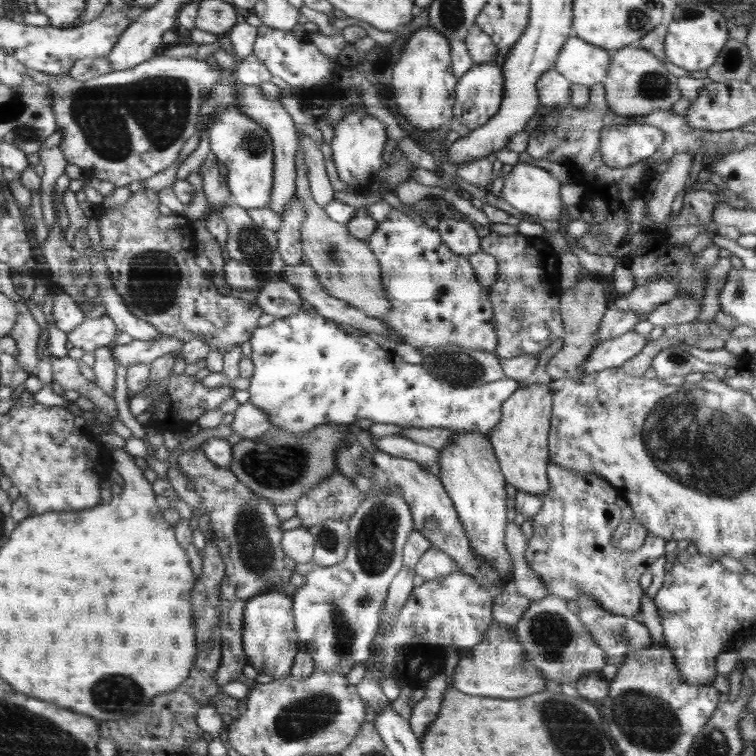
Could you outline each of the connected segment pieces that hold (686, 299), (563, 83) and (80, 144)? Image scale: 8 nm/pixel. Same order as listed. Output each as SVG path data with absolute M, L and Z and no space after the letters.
M686 294L686 296L678 295L661 304L645 317L653 326L666 327L691 322L698 317L700 312L702 312L702 300L696 300Z
M547 70L537 81L539 104L547 107L567 107L570 103L571 86L572 84L562 74L556 73L556 70Z
M155 54L133 68L117 72L112 70L81 81L65 77L66 74L60 75L58 81L46 86L51 88L57 129L62 129L64 133L59 148L67 164L79 166L87 178L112 182L117 187L128 187L131 182L145 181L166 170L178 160L184 143L196 131L196 124L200 120L201 97L208 95L210 98L211 88L221 78L221 69L212 70L204 60L191 57L172 58Z

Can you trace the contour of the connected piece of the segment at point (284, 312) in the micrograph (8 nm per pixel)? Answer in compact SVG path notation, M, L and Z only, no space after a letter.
M270 281L259 288L254 305L258 305L262 312L272 314L276 318L292 316L302 309L303 298L298 289L288 281Z

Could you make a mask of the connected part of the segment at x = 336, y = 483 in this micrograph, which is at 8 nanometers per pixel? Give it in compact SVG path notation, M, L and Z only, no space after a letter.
M336 471L318 486L310 488L294 505L301 526L309 529L330 519L348 522L364 499L364 493L358 490L354 481Z

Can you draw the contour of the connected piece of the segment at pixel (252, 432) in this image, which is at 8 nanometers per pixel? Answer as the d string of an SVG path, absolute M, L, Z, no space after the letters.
M248 401L241 404L234 414L228 417L232 432L239 434L242 439L255 439L272 427L268 413Z

